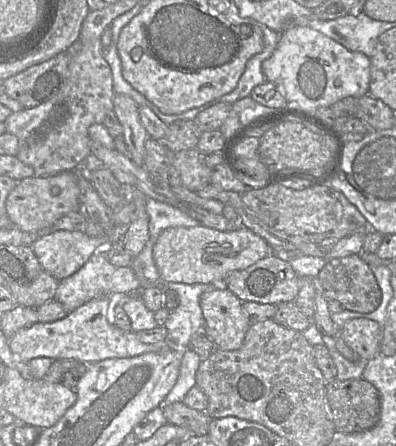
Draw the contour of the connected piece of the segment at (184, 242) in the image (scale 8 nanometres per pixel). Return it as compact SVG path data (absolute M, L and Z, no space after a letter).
M205 226L170 227L163 230L154 242L153 259L163 283L218 284L231 272L248 268L272 255L272 247L260 236L242 226L236 230L220 231Z

